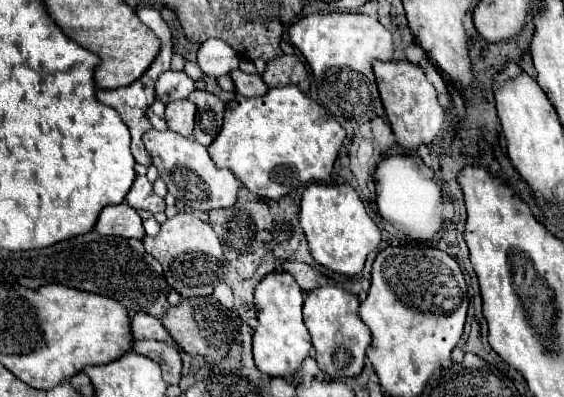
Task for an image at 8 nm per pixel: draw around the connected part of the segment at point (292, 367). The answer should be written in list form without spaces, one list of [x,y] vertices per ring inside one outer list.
[[[290,273],[266,275],[254,291],[258,327],[254,331],[254,361],[268,377],[294,377],[312,351],[310,333],[302,321],[304,293]]]

